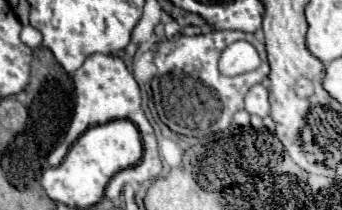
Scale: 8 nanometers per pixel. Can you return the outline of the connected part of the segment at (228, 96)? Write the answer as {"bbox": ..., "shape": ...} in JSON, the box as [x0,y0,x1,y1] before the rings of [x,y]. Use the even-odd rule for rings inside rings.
{"bbox":[152,31,268,137],"shape":[[[210,31],[208,35],[178,35],[176,39],[164,39],[158,45],[158,53],[154,55],[154,65],[158,67],[154,79],[152,79],[152,93],[154,93],[154,107],[158,111],[158,117],[174,131],[184,137],[200,137],[212,135],[218,131],[228,129],[232,123],[232,115],[240,109],[244,109],[244,97],[248,89],[256,83],[262,83],[268,73],[268,59],[264,43],[256,39],[252,33],[242,31]],[[244,39],[250,41],[262,59],[262,65],[256,71],[248,71],[236,77],[226,77],[218,69],[220,53],[226,49],[226,45]]]}

